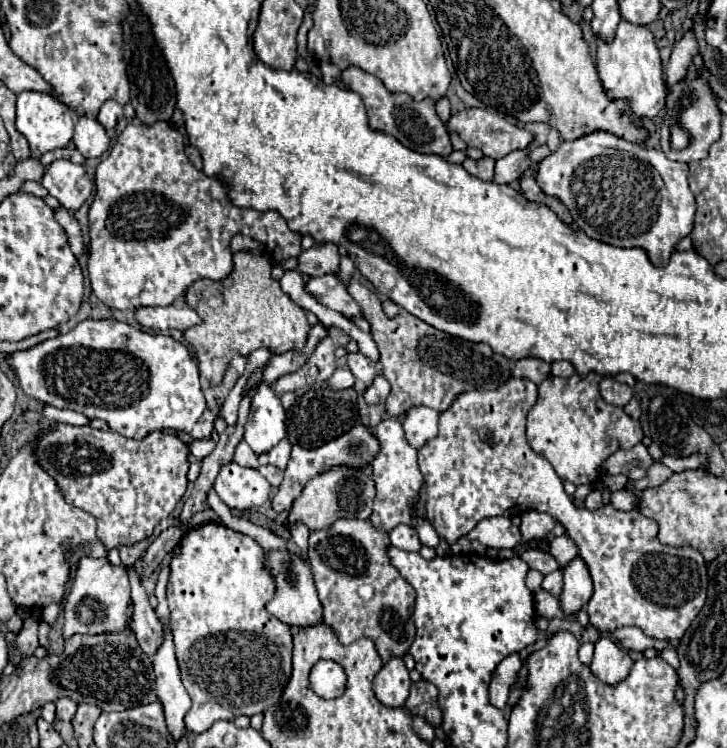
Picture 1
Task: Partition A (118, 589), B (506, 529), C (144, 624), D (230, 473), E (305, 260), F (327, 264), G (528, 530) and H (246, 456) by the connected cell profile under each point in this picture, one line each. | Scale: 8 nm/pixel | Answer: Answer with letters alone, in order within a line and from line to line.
A
B
C
D
E F
G
H

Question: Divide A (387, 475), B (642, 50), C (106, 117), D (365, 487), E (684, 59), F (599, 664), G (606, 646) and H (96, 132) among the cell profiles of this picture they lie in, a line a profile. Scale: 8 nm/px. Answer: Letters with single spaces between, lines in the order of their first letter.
A
B
C
D
E
F G
H

